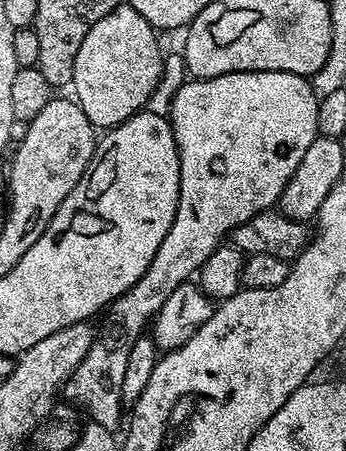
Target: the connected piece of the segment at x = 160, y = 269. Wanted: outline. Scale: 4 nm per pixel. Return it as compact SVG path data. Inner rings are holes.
M241 71L240 73L224 73L220 77L212 77L211 79L195 79L191 78L179 88L173 101L171 102L170 128L174 134L174 140L178 146L178 156L180 157L180 197L178 198L178 208L176 209L176 217L172 221L172 225L168 229L168 233L164 237L164 241L160 241L160 249L156 253L156 257L152 261L152 265L148 265L148 269L140 277L140 281L136 281L136 285L132 289L128 289L115 299L109 307L106 308L101 316L102 328L97 328L92 345L88 349L88 353L84 357L84 361L80 361L80 365L76 365L76 369L66 384L60 388L61 398L67 399L74 407L79 407L87 416L85 417L91 423L99 423L104 425L104 429L117 432L118 418L122 415L124 404L122 401L122 386L124 385L124 372L128 366L128 353L132 349L132 345L136 343L138 338L143 335L142 327L151 322L154 316L164 305L164 301L168 301L168 297L172 297L172 289L176 289L181 283L187 282L191 277L197 276L198 268L204 265L204 261L208 261L208 257L212 257L212 253L217 247L223 246L222 239L229 236L241 223L247 223L252 217L256 217L256 213L271 210L277 204L278 199L284 193L284 185L288 185L288 181L292 177L292 173L296 173L296 165L300 165L300 161L304 161L304 153L308 153L308 145L312 145L312 141L319 136L317 125L317 111L319 105L319 96L314 93L314 84L305 75L293 75L292 73L284 73L283 71Z

